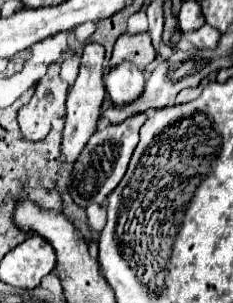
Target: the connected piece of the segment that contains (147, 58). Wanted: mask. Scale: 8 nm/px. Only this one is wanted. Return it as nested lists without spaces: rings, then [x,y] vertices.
[[[124,33],[116,45],[114,45],[114,53],[110,59],[110,65],[118,65],[122,61],[130,61],[136,67],[144,69],[148,63],[152,63],[156,59],[156,49],[152,45],[152,39],[148,33]]]

